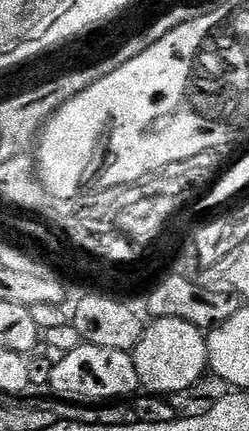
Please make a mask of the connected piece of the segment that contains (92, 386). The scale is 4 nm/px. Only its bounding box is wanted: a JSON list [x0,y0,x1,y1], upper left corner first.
[49,342,139,405]

